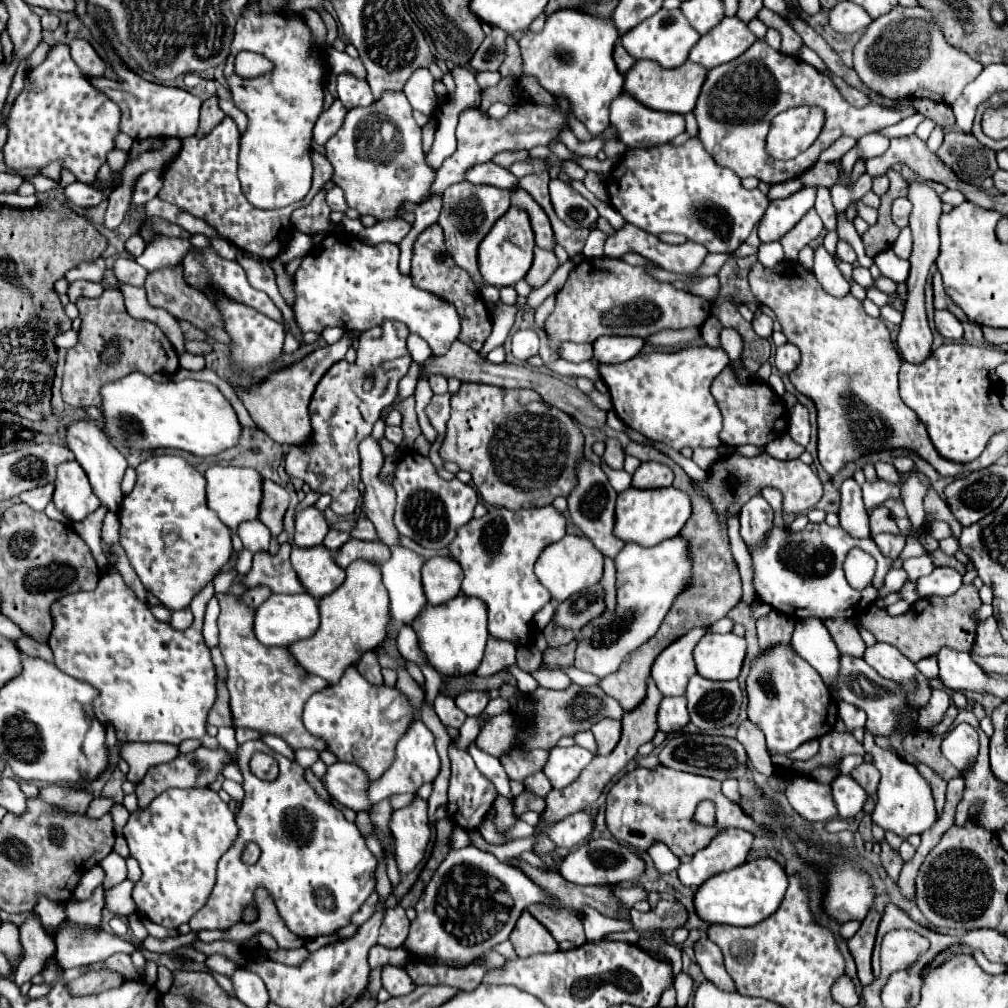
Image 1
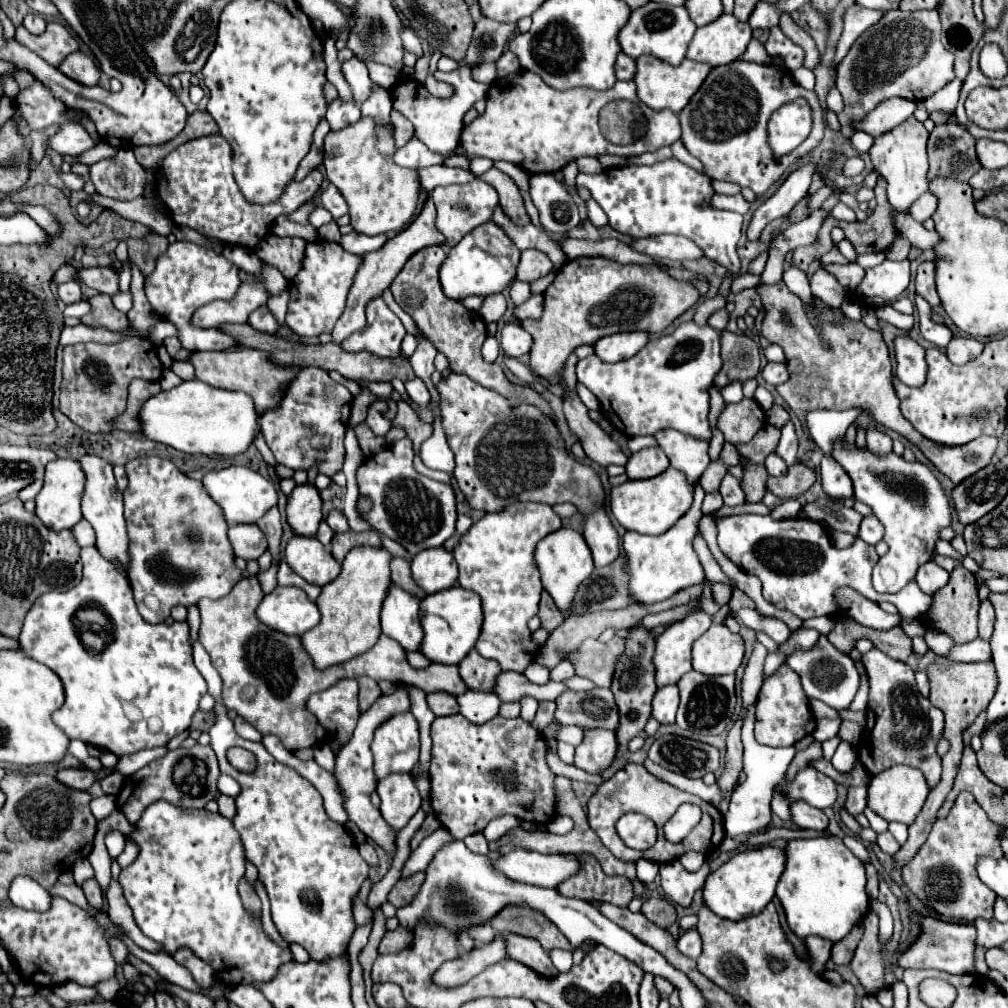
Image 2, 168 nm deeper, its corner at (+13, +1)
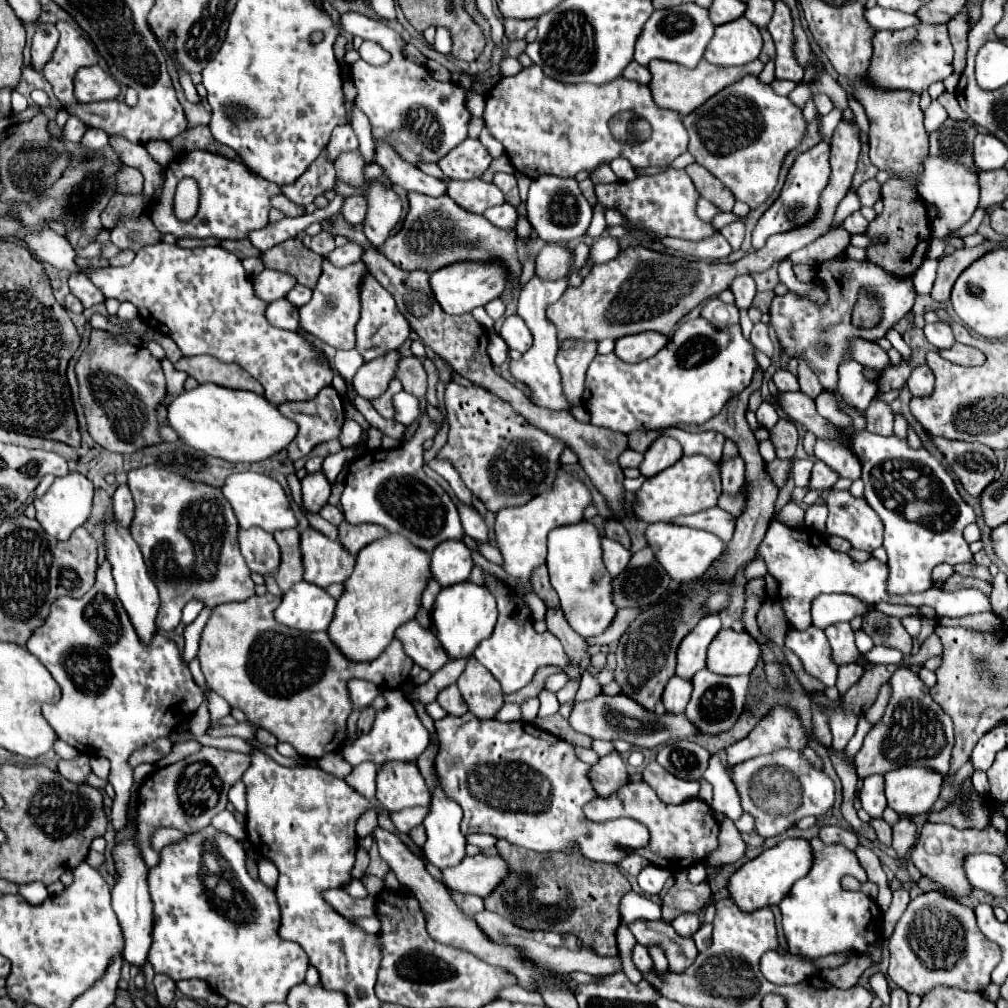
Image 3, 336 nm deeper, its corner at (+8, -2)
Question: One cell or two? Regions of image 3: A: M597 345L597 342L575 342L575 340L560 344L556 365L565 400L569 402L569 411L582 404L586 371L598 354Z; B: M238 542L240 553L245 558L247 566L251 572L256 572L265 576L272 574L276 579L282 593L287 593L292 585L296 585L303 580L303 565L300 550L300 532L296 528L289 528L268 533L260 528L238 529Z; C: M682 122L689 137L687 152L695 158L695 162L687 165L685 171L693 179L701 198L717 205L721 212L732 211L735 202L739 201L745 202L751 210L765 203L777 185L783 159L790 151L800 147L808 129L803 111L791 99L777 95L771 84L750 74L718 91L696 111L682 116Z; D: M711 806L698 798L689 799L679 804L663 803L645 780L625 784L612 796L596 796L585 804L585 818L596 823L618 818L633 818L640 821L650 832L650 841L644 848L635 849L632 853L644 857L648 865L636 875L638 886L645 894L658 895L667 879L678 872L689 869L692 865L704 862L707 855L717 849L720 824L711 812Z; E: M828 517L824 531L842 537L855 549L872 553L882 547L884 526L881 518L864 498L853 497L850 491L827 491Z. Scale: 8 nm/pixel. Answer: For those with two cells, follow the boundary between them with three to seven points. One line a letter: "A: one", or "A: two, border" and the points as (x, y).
A: one
B: two, border (272, 533), (279, 550), (279, 564), (273, 573)
C: two, border (695, 162), (704, 166), (712, 173), (732, 193), (736, 201)
D: two, border (648, 864), (651, 863), (666, 868), (673, 876)
E: one

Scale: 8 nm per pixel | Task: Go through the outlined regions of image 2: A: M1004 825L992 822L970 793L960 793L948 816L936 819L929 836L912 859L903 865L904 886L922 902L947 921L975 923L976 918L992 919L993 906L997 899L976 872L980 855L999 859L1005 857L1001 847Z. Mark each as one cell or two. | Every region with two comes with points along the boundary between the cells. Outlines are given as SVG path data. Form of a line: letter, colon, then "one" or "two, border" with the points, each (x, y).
A: one

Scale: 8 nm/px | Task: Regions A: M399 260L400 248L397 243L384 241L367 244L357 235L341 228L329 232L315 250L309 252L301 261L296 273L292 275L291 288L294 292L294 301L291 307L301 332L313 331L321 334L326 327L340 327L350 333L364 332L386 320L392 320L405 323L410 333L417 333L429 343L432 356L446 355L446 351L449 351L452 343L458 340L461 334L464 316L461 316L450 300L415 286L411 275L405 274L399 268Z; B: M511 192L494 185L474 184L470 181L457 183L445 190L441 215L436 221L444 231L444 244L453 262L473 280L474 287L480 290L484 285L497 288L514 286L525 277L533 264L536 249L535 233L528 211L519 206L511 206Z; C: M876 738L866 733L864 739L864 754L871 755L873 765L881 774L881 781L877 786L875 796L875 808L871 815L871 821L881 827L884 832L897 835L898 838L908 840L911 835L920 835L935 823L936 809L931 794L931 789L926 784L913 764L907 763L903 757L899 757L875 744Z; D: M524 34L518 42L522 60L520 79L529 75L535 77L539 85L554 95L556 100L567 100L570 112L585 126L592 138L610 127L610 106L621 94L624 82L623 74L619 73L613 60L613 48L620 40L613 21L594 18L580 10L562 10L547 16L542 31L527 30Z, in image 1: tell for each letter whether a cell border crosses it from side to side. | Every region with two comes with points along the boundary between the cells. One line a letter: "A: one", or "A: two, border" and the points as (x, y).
A: one
B: two, border (510, 205), (492, 225), (478, 246), (477, 266), (486, 284)
C: one
D: one

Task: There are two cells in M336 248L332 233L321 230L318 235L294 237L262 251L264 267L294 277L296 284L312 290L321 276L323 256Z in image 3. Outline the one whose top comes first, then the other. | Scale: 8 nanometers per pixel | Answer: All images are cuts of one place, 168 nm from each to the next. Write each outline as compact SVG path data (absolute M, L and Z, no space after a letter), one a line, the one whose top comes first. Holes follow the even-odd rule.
M323 230L314 236L302 234L302 242L311 251L322 256L329 255L336 248L333 234Z
M302 236L287 239L262 251L260 259L265 268L289 274L295 278L296 284L310 290L315 288L322 272L323 256L307 248Z

